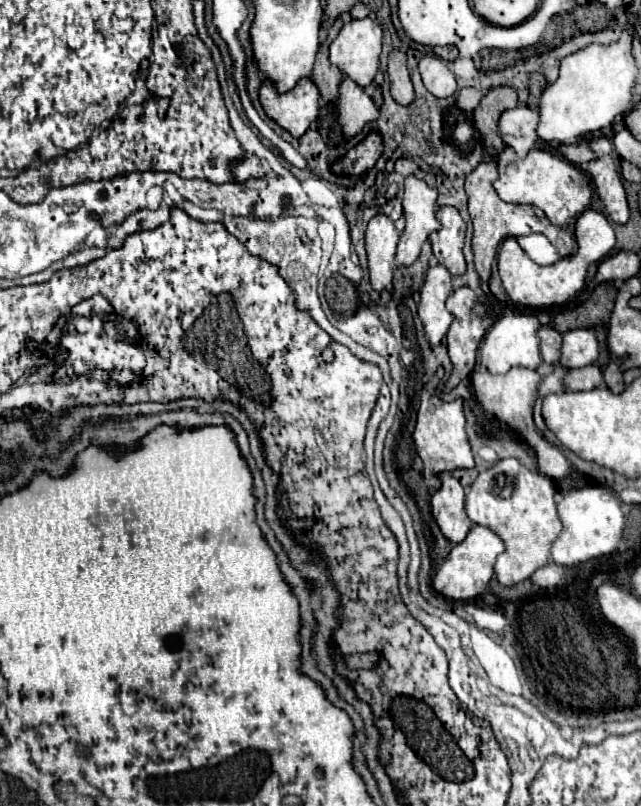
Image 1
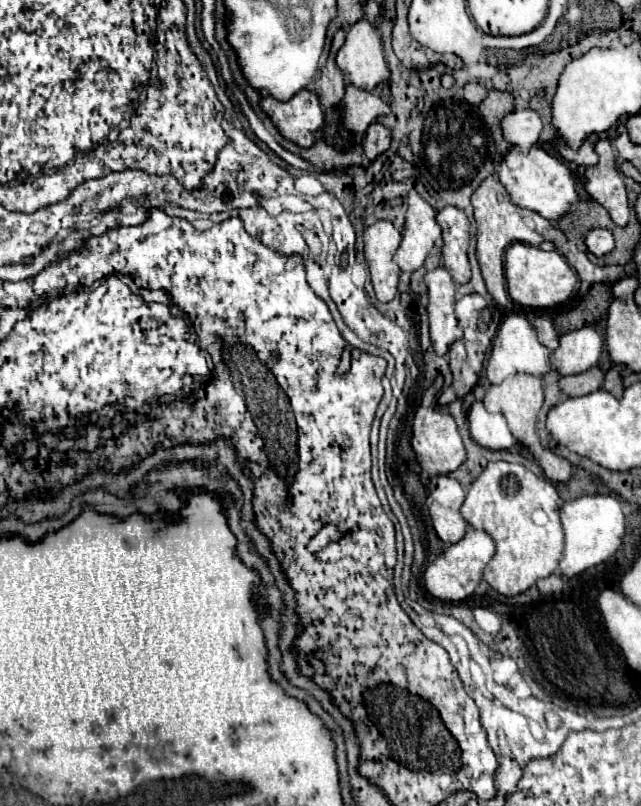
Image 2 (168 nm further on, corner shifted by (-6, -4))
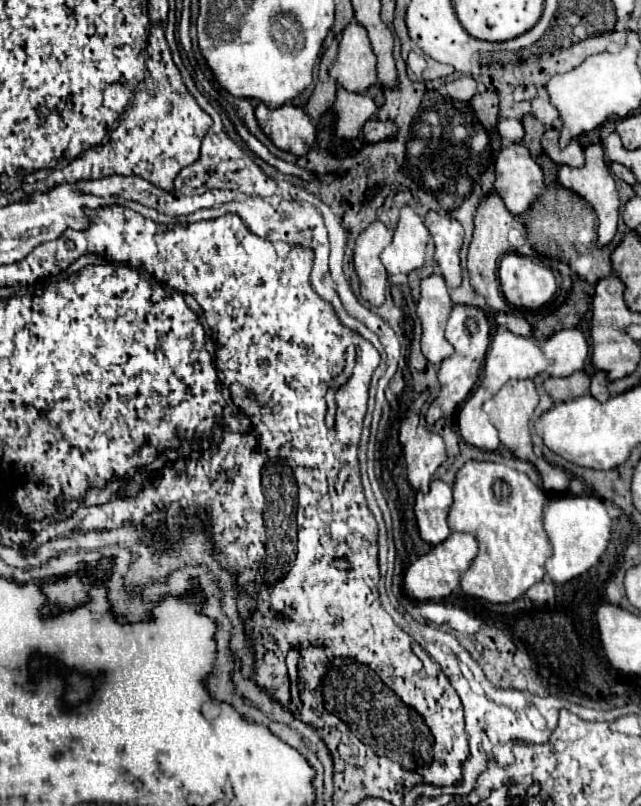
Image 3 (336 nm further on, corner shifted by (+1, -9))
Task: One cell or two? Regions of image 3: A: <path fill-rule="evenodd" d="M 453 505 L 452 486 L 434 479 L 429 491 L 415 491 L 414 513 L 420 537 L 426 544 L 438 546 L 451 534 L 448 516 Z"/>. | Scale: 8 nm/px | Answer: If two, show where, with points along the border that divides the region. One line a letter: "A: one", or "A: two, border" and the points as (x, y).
A: one

